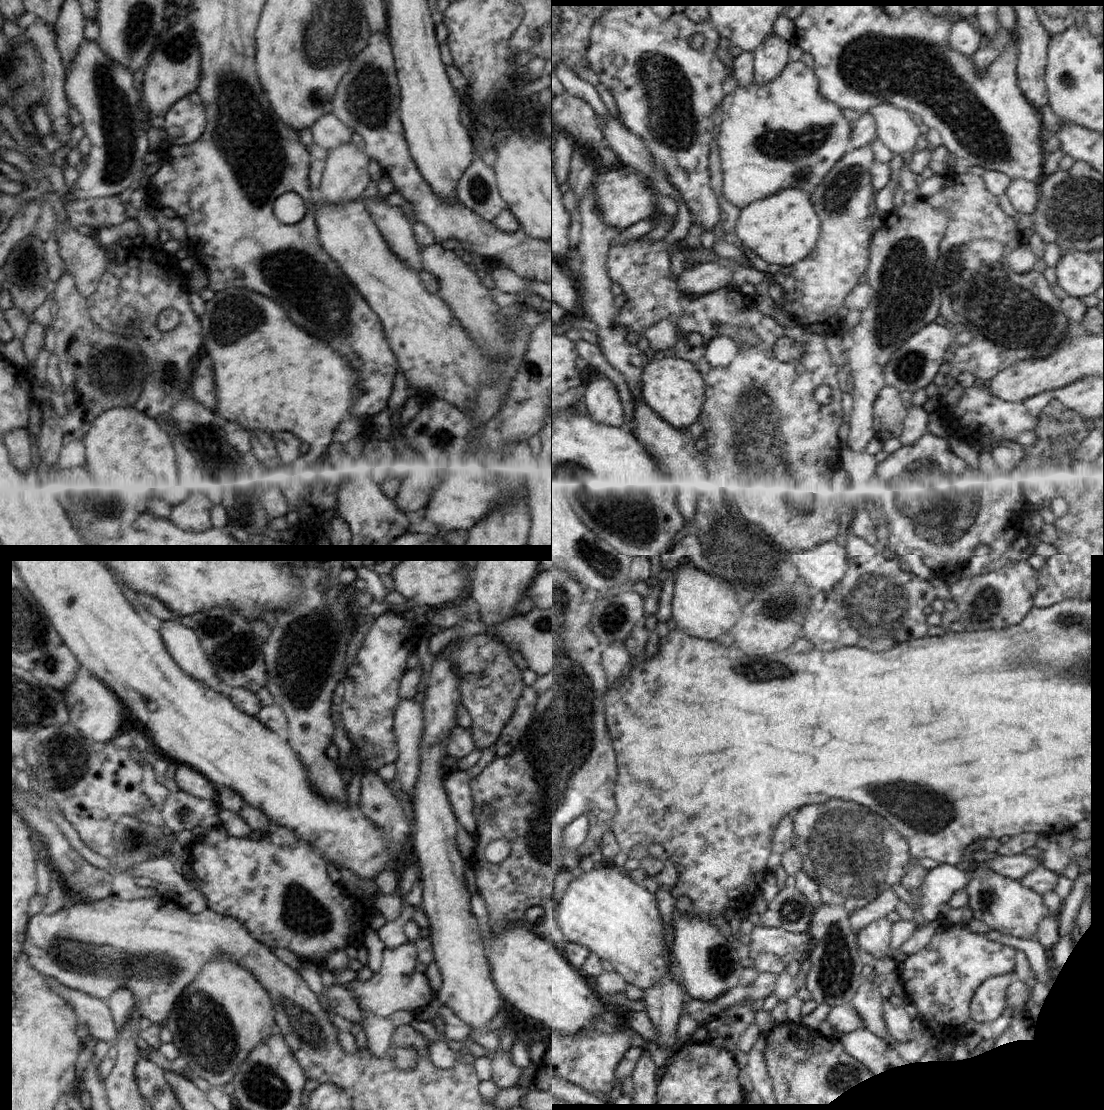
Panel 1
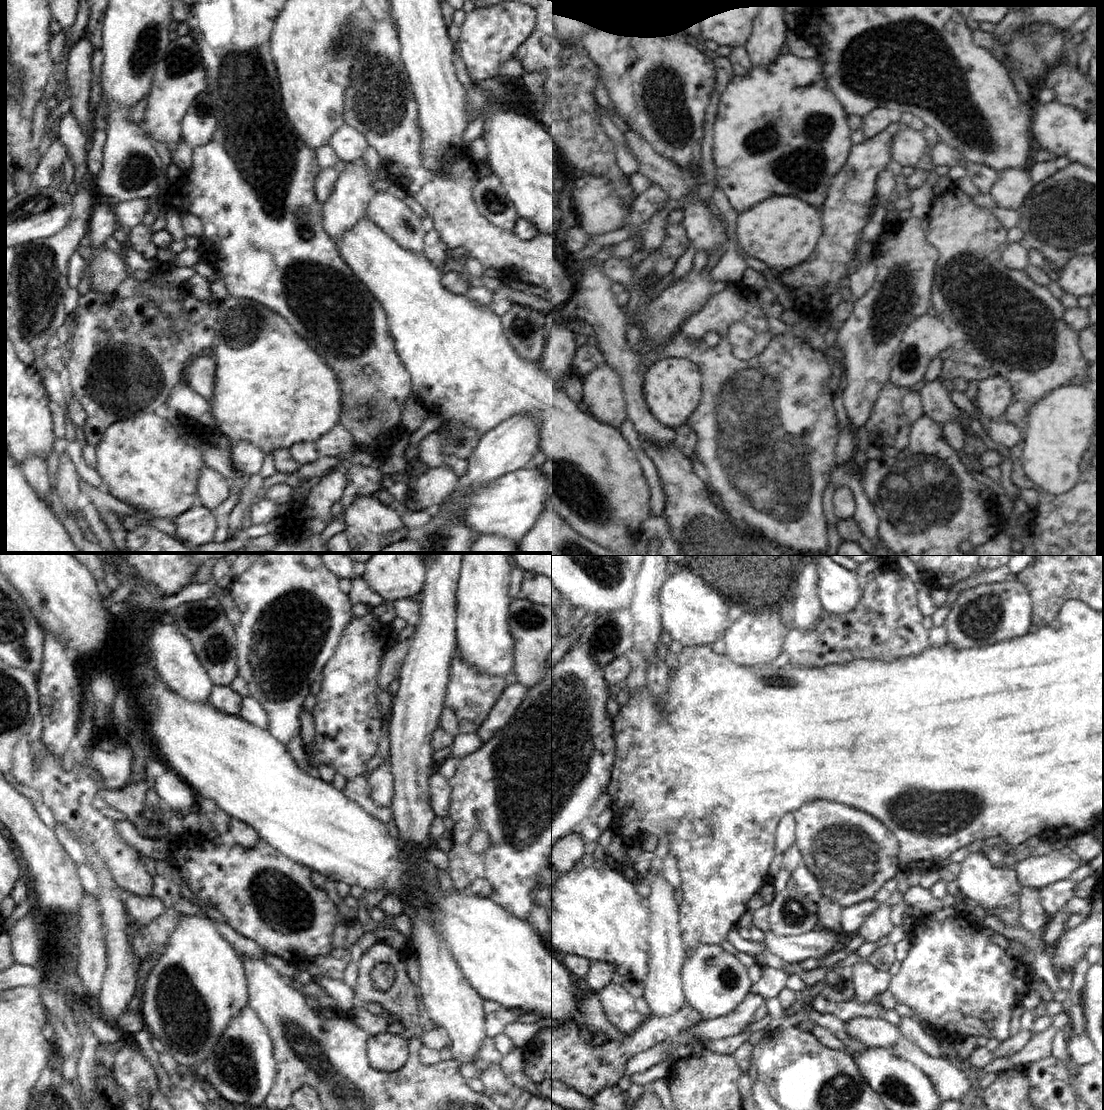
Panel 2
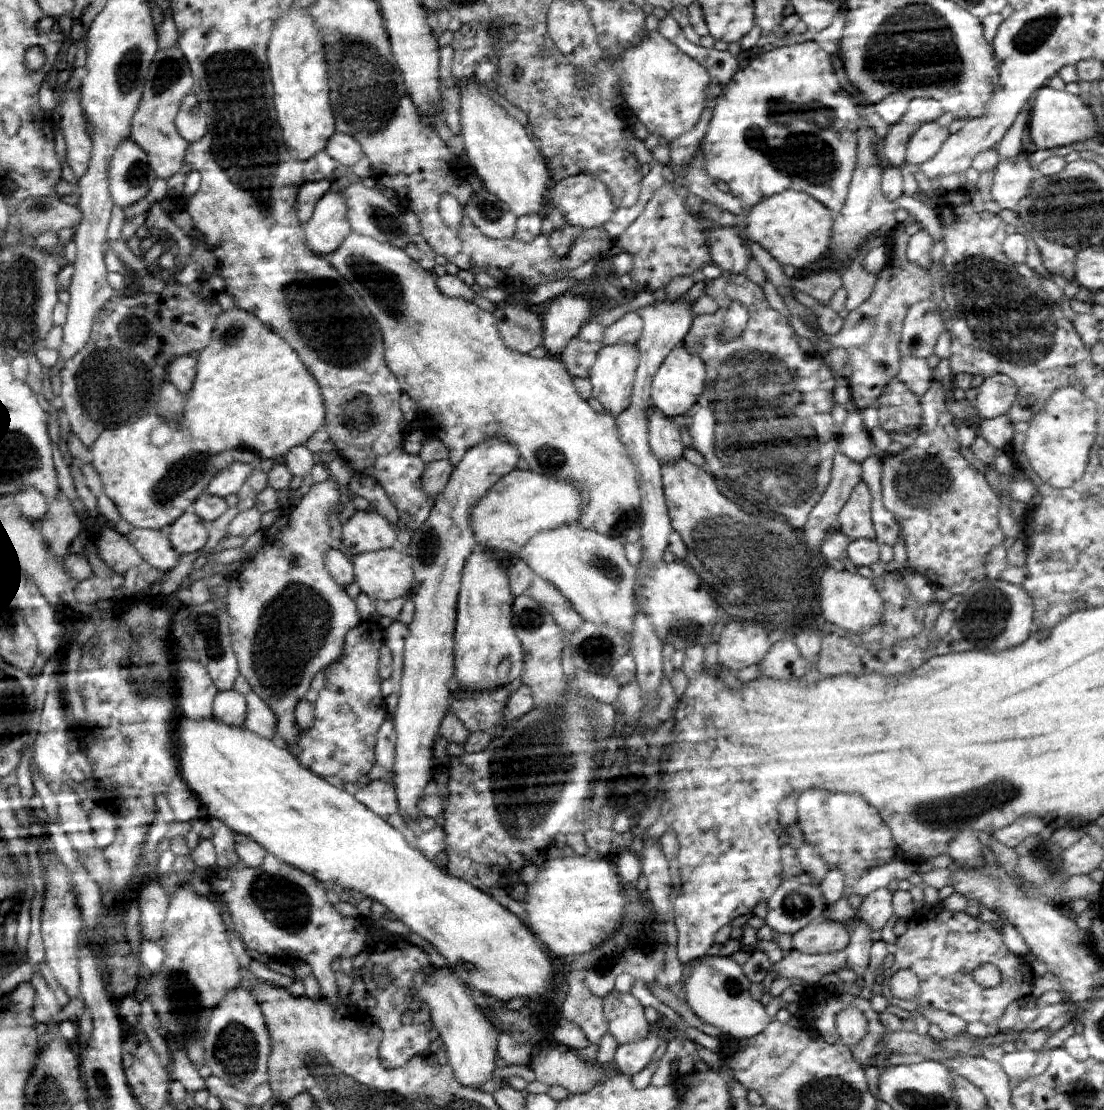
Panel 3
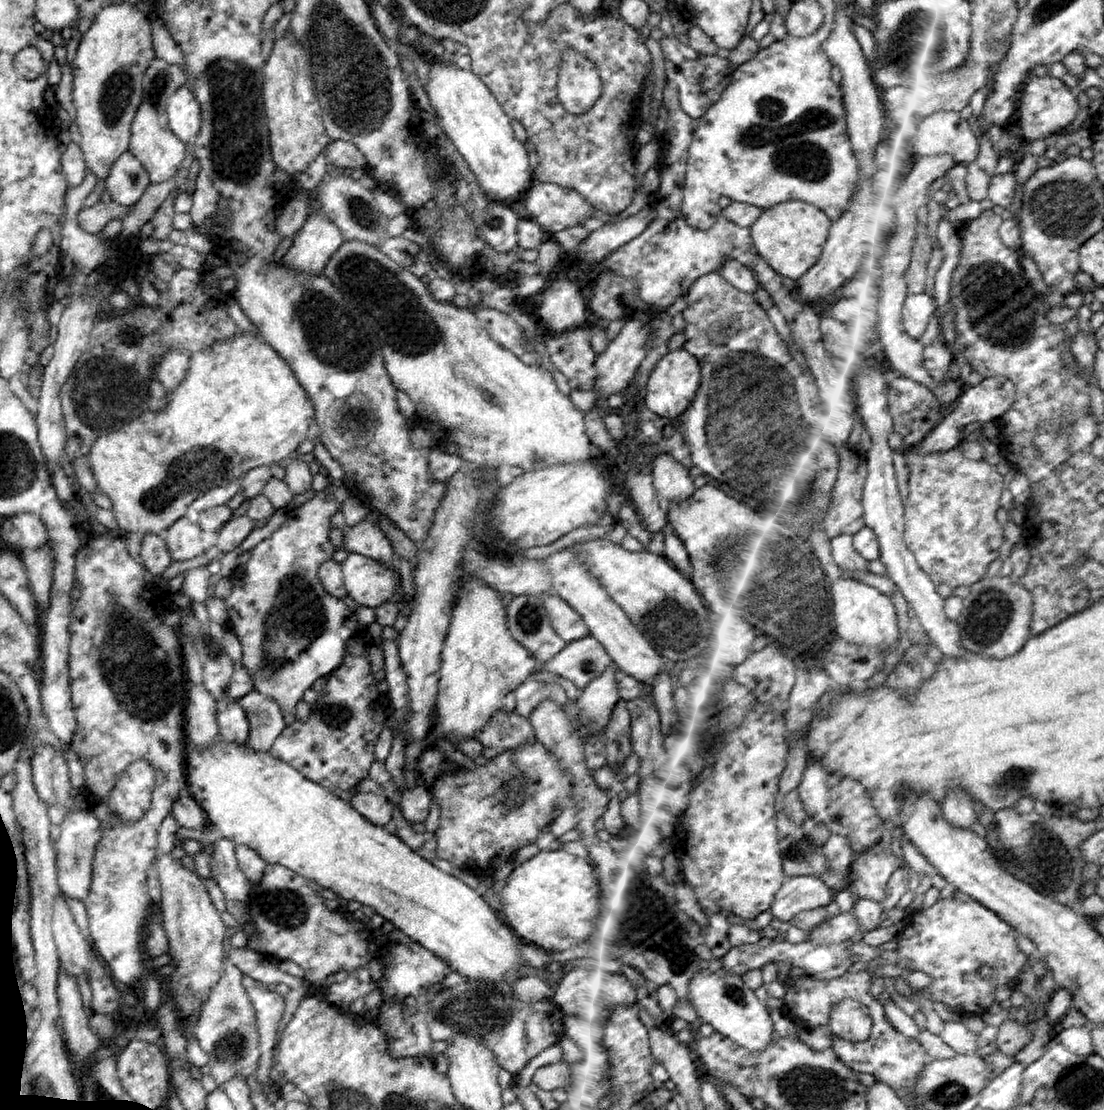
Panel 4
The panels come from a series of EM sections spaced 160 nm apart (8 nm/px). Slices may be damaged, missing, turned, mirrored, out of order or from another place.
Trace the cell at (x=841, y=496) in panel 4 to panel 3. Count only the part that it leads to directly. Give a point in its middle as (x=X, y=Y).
(x=855, y=519)

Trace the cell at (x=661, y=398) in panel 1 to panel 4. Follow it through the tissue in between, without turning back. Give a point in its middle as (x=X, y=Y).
(x=673, y=383)

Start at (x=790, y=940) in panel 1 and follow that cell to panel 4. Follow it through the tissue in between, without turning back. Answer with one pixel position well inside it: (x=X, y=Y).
(x=840, y=930)

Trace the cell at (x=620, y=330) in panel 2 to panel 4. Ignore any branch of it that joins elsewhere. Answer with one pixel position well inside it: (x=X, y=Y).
(x=672, y=483)

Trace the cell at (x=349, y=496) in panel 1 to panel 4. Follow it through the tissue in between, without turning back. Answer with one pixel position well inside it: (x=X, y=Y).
(x=366, y=539)

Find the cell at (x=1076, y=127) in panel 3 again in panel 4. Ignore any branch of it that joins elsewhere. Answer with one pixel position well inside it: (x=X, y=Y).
(x=1047, y=106)

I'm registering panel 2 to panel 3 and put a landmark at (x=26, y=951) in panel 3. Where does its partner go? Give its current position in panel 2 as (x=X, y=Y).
(x=24, y=950)

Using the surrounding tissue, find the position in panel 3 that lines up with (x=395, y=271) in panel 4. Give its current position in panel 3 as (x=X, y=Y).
(x=397, y=266)

